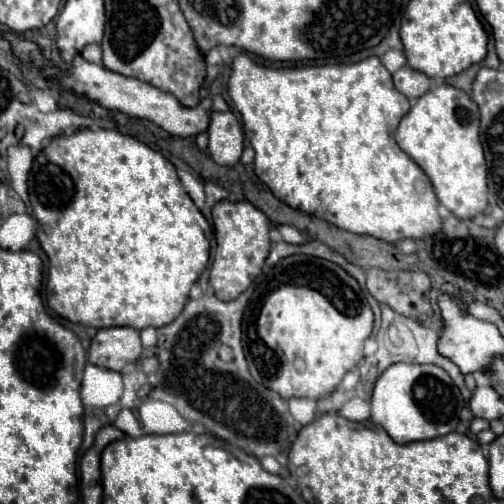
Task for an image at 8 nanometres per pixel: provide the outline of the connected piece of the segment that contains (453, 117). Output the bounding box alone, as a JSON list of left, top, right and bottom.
[395,84,487,220]

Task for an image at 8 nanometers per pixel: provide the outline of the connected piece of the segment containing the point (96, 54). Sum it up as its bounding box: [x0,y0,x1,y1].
[81,44,101,64]

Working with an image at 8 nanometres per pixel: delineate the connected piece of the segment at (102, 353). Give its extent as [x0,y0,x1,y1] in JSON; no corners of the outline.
[89,326,143,372]

